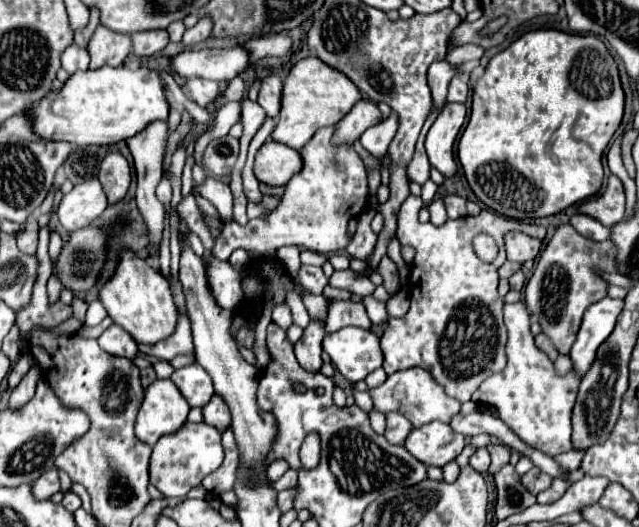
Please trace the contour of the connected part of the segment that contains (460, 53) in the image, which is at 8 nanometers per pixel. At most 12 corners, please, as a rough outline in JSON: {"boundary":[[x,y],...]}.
{"boundary":[[464,44],[448,50],[450,64],[480,60],[482,46]]}

